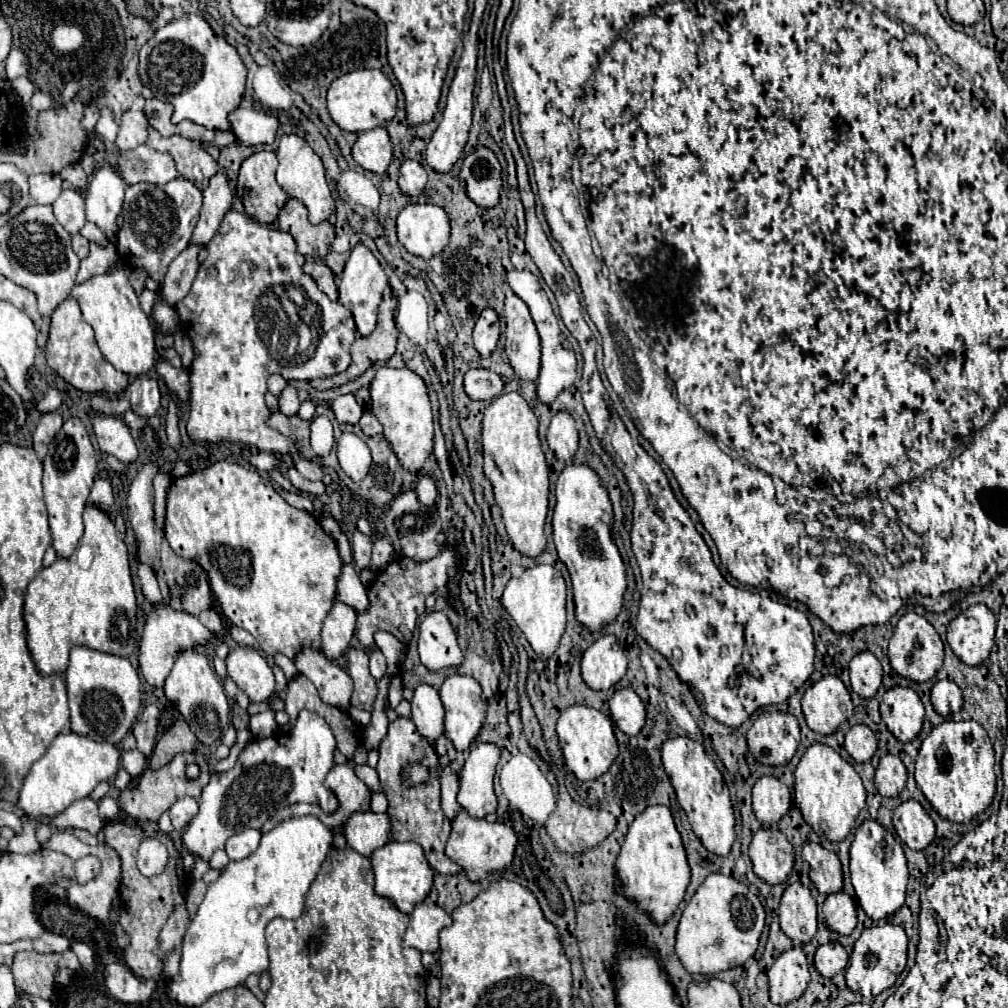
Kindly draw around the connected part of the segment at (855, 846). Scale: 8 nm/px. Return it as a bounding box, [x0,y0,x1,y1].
[850,820,908,920]

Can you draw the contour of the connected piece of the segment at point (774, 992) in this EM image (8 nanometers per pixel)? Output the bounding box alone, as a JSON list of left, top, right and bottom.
[768,946,810,1004]

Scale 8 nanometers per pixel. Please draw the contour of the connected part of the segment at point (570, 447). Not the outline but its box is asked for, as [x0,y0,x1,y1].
[546,410,578,462]

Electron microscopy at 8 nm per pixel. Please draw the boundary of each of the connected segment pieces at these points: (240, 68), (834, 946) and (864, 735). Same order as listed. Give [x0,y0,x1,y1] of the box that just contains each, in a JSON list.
[[138,14,246,130],[814,942,848,978],[844,724,876,764]]

